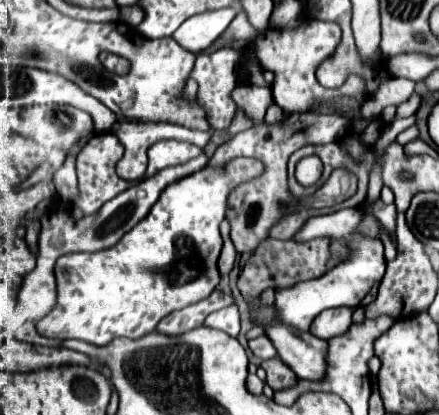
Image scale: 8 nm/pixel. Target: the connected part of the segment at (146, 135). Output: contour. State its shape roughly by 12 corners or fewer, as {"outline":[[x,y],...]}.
{"outline":[[170,122],[116,124],[112,134],[125,152],[120,178],[138,180],[147,169],[146,148],[158,140],[184,140],[198,148],[210,132]]}

